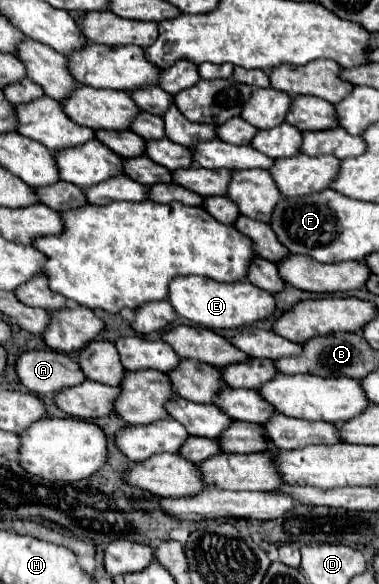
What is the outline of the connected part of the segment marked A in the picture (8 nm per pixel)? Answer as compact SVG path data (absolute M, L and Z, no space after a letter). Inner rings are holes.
M56 350L24 352L16 360L16 376L36 396L52 396L56 388L68 388L84 380L78 362Z

